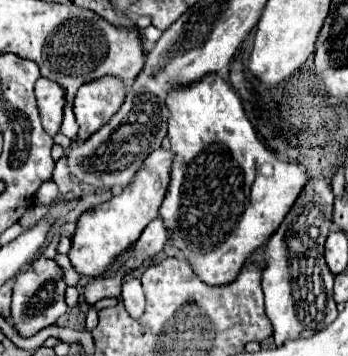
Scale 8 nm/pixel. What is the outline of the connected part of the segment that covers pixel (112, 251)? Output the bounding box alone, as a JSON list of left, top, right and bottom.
[68,147,174,277]

